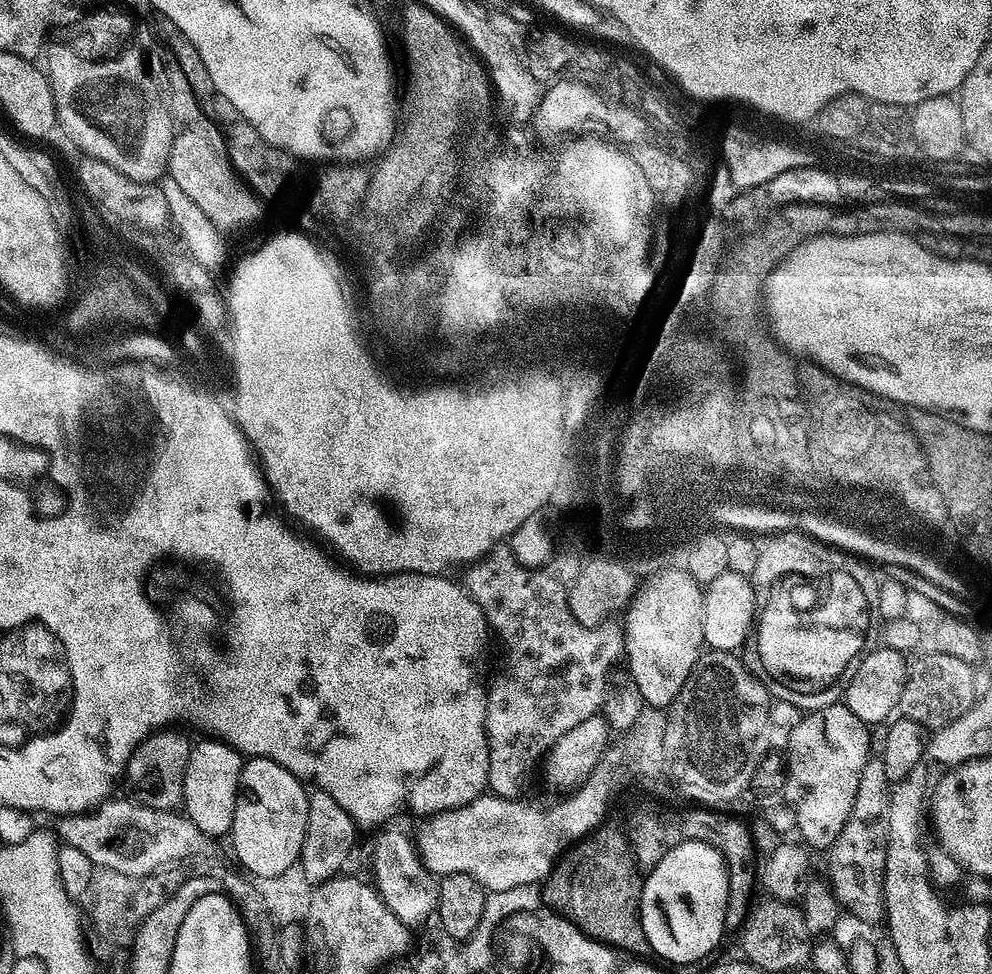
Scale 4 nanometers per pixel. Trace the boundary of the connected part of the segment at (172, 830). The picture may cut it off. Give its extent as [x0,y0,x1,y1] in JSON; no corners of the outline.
[54,798,206,878]

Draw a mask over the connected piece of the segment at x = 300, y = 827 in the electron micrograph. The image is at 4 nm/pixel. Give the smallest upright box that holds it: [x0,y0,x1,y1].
[230,756,309,878]

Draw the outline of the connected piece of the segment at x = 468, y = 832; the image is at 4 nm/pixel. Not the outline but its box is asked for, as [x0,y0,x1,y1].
[418,756,624,892]

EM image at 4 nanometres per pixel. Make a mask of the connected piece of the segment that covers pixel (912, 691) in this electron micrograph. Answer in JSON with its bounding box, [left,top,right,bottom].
[897,653,976,730]

